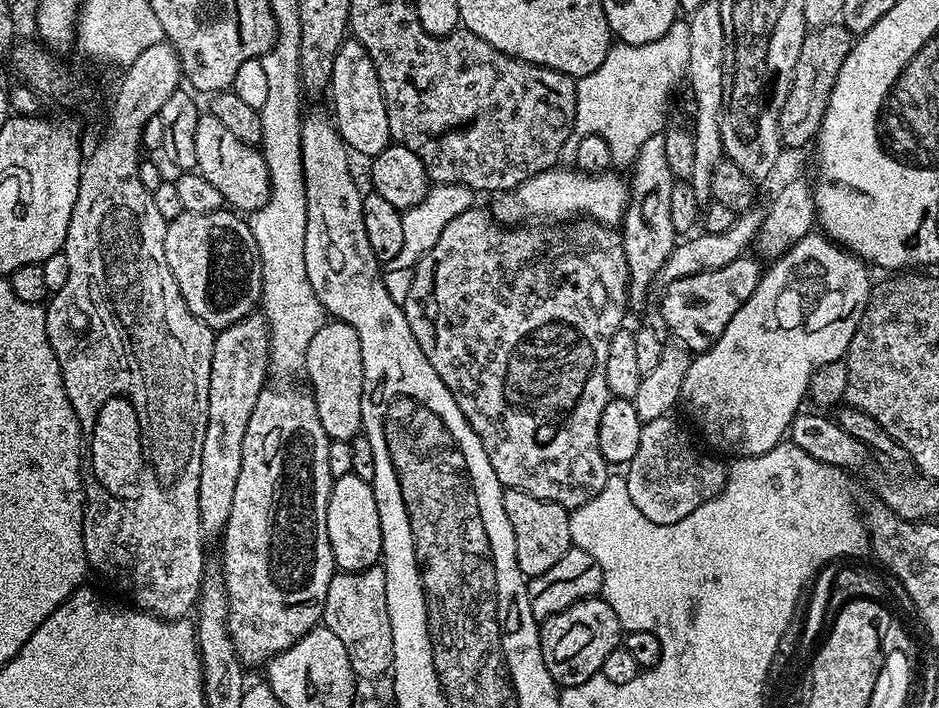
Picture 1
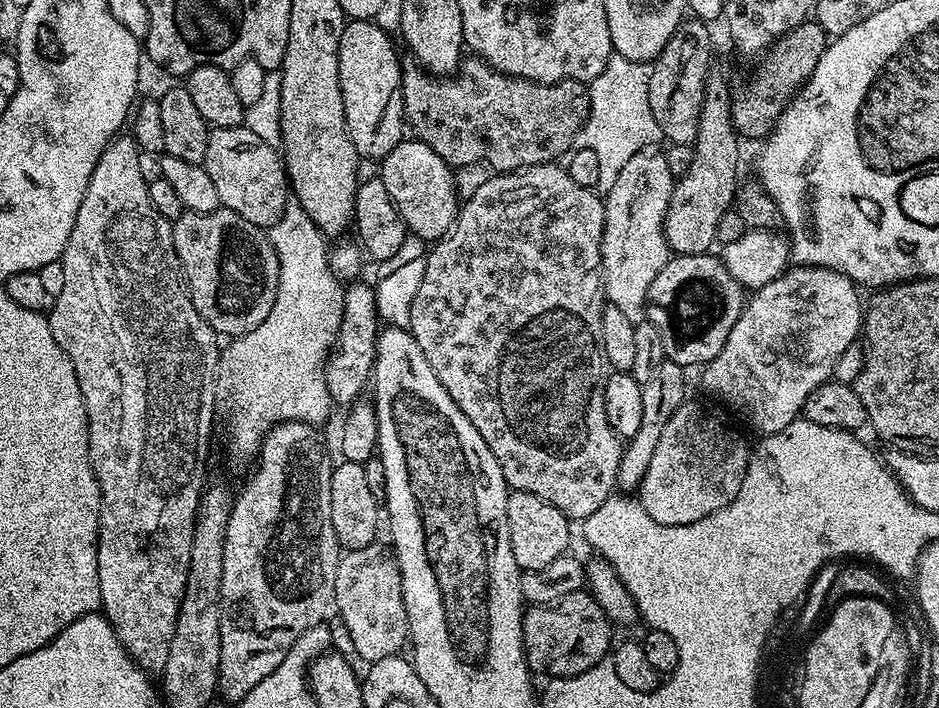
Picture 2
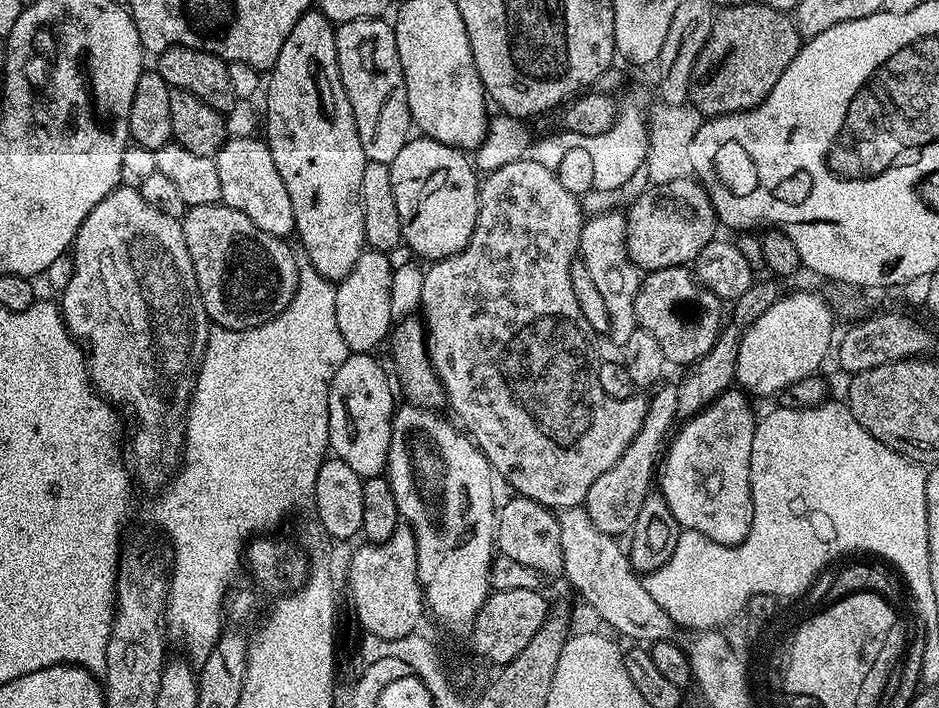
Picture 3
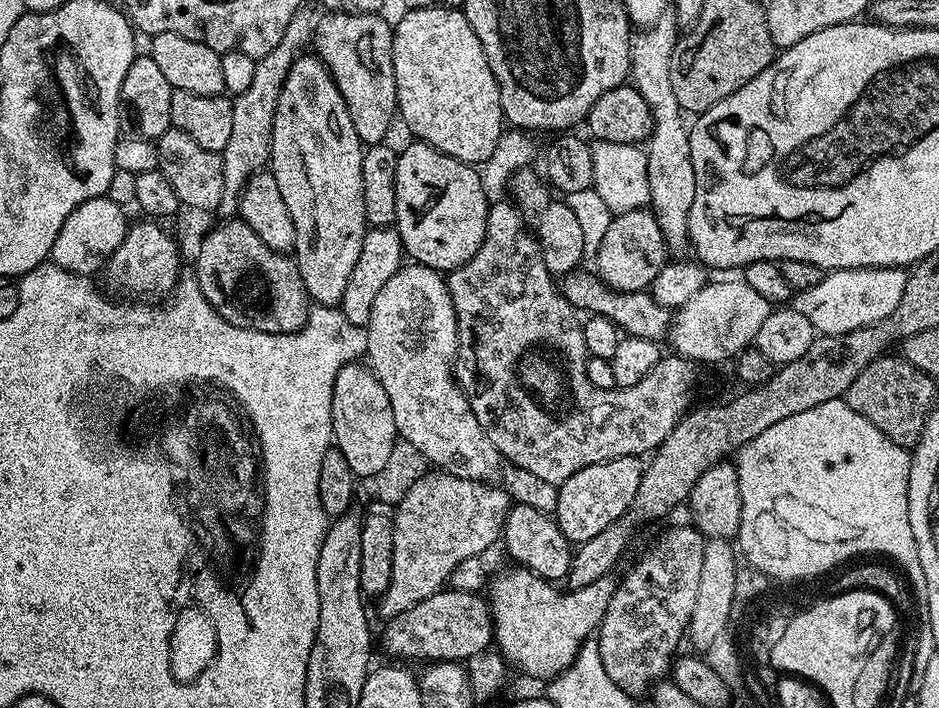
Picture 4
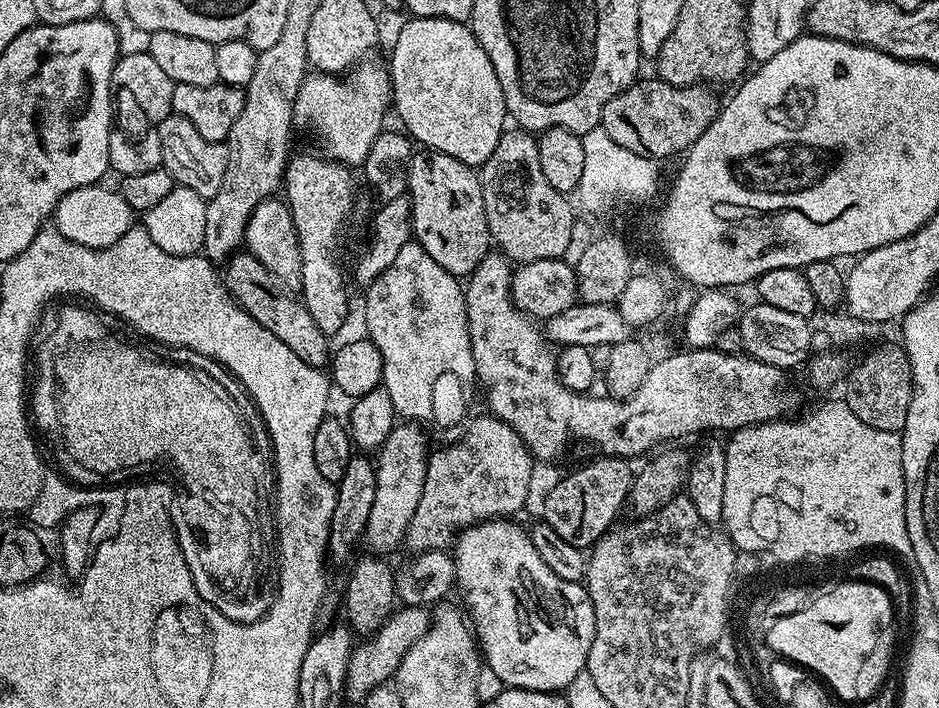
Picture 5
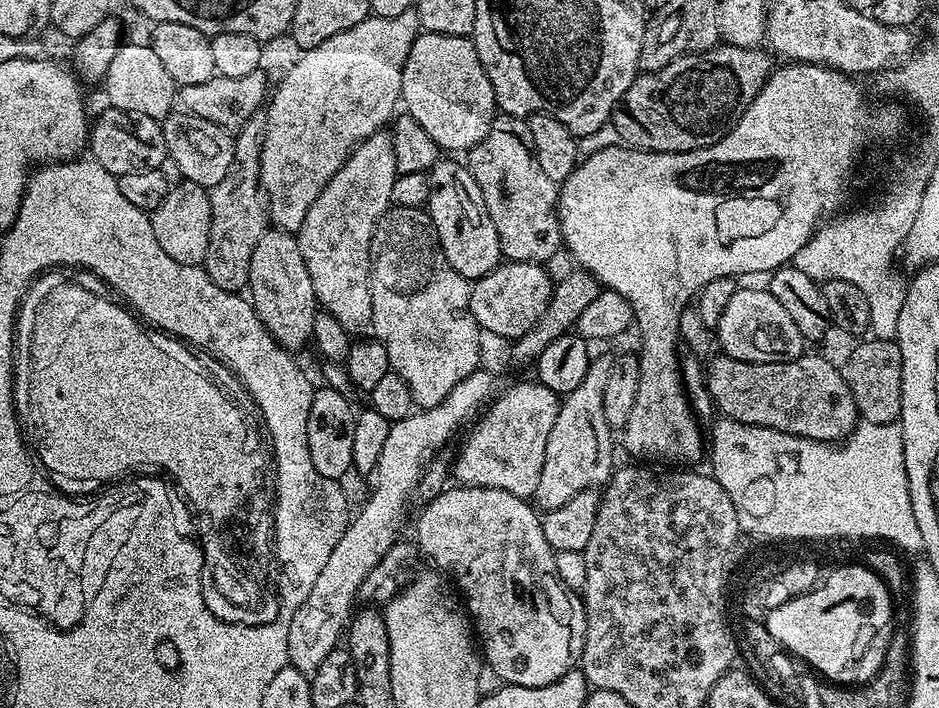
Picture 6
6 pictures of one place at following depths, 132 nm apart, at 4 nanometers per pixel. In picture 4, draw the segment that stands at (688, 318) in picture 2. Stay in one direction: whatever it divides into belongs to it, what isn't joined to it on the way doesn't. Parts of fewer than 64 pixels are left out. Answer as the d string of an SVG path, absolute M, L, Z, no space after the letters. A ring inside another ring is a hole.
M584 271L565 272L562 276L564 297L572 303L573 308L584 314L604 316L610 322L614 322L621 333L630 336L660 342L663 341L663 336L665 339L669 335L674 319L673 313L663 308L652 296L651 291L616 292L601 280L595 271Z

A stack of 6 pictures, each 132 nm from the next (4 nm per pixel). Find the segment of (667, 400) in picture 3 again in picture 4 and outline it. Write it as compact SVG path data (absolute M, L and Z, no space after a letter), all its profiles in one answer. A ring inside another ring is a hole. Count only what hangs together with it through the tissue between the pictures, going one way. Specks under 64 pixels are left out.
M623 456L607 460L604 464L586 466L578 474L570 474L566 482L556 489L554 519L562 534L573 545L584 544L594 534L602 534L619 516L627 512L638 494L644 464L639 456Z

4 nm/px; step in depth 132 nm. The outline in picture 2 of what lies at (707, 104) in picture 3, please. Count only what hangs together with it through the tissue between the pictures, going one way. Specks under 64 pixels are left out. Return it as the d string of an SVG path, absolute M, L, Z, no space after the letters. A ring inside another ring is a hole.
M805 22L791 28L767 49L766 55L759 61L761 64L757 66L752 81L742 85L740 89L736 88L732 93L732 125L745 141L763 141L771 136L776 120L791 104L793 96L808 81L810 74L814 74L814 66L818 66L818 58L822 58L829 43L829 37L822 30L822 26Z

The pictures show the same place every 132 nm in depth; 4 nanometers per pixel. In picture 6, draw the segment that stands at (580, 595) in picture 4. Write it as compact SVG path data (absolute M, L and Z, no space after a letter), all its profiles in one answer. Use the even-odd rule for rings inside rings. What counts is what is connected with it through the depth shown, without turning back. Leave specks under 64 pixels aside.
M467 486L452 487L445 487L444 491L423 505L424 509L421 510L420 517L416 520L416 537L414 537L419 551L423 555L425 552L437 564L433 565L441 573L447 574L451 583L458 589L459 595L462 597L462 603L470 617L471 623L474 625L474 632L478 637L478 644L482 649L483 659L498 674L501 682L504 684L517 684L518 686L530 686L531 688L550 686L550 682L558 682L558 678L562 678L562 674L573 671L579 665L588 623L584 613L583 599L577 593L571 592L562 582L562 578L558 578L556 553L552 551L550 542L546 542L546 534L542 534L541 517L538 515L537 509L525 497L515 496L506 490L469 488Z

